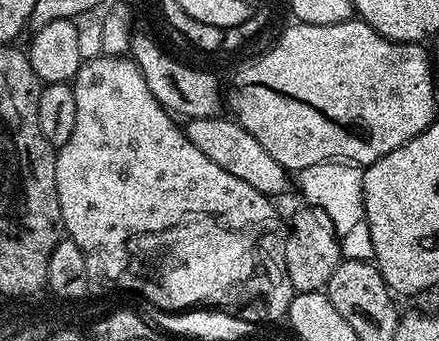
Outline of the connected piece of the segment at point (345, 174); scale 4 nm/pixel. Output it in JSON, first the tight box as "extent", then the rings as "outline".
{"extent":[298,160,375,261],"outline":[[[342,160],[333,162],[318,162],[309,168],[298,171],[299,190],[303,193],[303,198],[308,207],[314,208],[330,222],[335,233],[343,236],[340,239],[340,257],[351,260],[372,261],[375,253],[373,252],[373,240],[369,233],[368,222],[363,212],[363,170],[358,165]]]}

